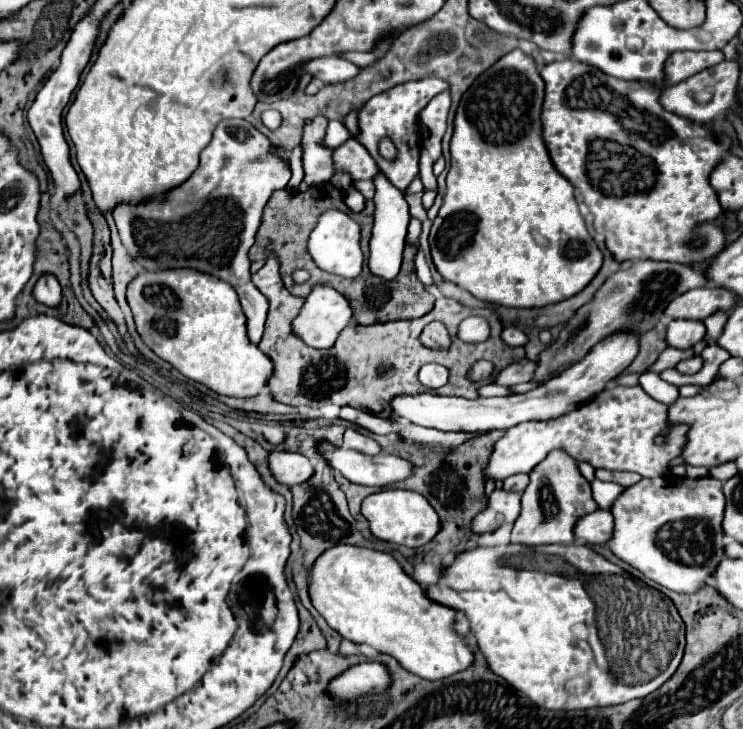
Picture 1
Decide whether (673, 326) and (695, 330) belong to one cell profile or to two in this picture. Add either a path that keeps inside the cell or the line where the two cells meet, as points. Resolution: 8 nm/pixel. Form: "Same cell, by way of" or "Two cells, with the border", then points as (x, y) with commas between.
Same cell, by way of (684, 327)

